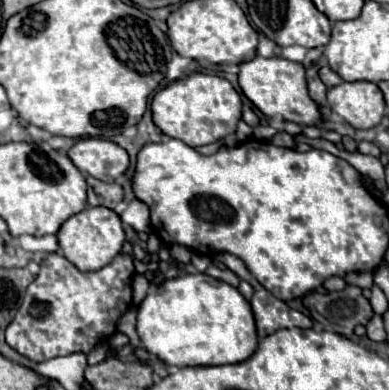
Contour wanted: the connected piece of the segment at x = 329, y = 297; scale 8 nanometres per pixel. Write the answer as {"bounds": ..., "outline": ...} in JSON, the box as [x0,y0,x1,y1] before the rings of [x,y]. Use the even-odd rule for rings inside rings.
{"bounds":[303,285,373,337],"outline":[[[347,285],[343,291],[313,291],[303,297],[303,305],[323,329],[345,337],[351,337],[357,325],[367,325],[373,317],[369,301],[355,285]]]}

